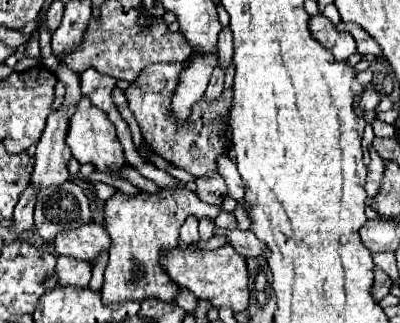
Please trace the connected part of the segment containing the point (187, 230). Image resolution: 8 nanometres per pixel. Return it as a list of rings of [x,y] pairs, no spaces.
[[[189,215],[187,219],[185,219],[185,223],[181,225],[181,243],[185,243],[185,245],[195,245],[195,243],[199,243],[199,233],[197,233],[197,217],[193,217],[193,215]]]

